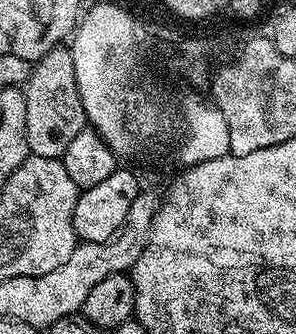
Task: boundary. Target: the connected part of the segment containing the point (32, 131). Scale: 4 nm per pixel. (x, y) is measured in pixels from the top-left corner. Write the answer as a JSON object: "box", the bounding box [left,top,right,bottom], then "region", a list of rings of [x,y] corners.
{"box":[23,45,86,159],"region":[[[62,45],[51,49],[32,64],[29,79],[23,85],[27,101],[27,145],[30,155],[61,159],[67,145],[86,127],[83,101],[79,97],[79,85],[75,83],[73,52]]]}

